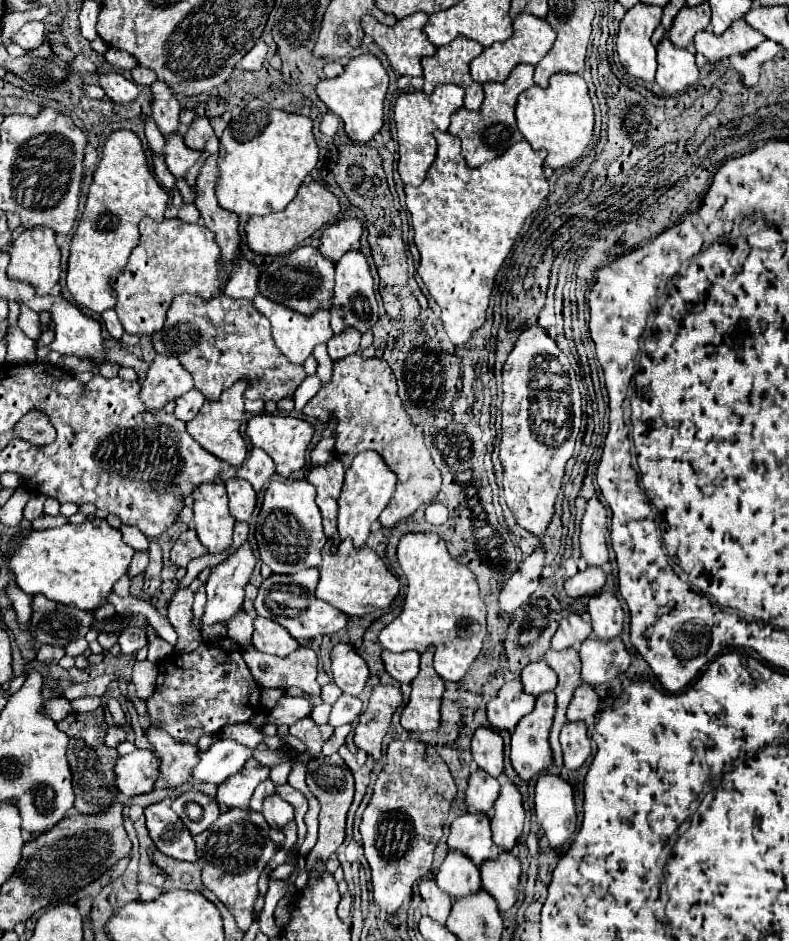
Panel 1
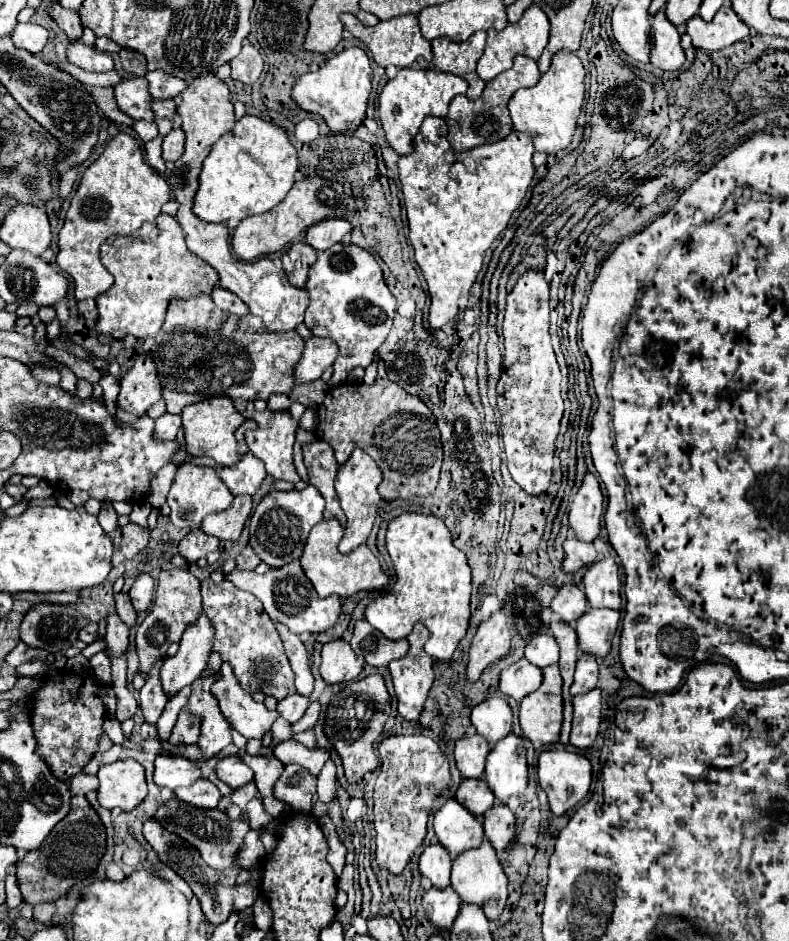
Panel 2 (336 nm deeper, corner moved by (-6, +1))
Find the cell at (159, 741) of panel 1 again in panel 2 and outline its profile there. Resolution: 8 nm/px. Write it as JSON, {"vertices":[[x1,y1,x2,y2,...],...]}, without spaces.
{"vertices":[[110,614,106,618,106,648,108,654,122,656,128,648,128,626,118,618,118,614]]}

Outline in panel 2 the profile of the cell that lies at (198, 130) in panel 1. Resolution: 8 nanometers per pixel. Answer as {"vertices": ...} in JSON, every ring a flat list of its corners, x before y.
{"vertices":[[176,128,164,138,162,158,170,160,170,162,176,162,182,152,184,152,184,132,180,128]]}

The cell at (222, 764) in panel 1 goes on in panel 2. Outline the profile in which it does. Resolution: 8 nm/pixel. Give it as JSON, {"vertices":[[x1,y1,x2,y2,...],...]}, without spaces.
{"vertices":[[158,756,154,760,154,784,160,788,178,788,188,786,198,780,202,772,188,760,178,756]]}

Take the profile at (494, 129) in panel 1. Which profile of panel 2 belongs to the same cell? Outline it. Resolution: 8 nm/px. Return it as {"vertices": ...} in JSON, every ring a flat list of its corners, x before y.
{"vertices":[[516,56,514,66,510,70,502,72,500,76,496,76,494,80,490,80,480,98,476,98,476,100,468,100,466,96,452,98,452,102,448,106,448,116,446,116,446,124,448,124,446,140,450,142,452,150,464,152,474,146,482,146,482,144,490,144,490,142,498,142,498,140,506,138,512,132,512,120,510,120,510,114,506,108,508,100,512,98,512,94,518,88,534,86,538,80,540,80,540,70,538,70,536,60,532,60,528,56]]}

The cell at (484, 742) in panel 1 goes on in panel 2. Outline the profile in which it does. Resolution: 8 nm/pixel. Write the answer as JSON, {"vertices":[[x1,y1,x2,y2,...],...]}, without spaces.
{"vertices":[[490,696,474,706,470,720,478,734,482,734,490,744,496,744,512,730,512,710,508,702,498,696]]}

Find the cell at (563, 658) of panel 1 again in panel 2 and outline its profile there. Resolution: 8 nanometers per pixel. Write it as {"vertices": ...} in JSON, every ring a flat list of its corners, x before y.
{"vertices":[[552,622,550,624,552,636,556,638,558,646,560,646,560,674,564,678,564,686,562,686,562,696,564,696,564,724,562,724,562,732,560,732,560,742,566,746,568,744,568,736,570,736,570,722,572,722,572,696,570,696,570,684,572,684,572,676,574,676,574,668,578,662,578,638,576,632,570,624,564,622]]}

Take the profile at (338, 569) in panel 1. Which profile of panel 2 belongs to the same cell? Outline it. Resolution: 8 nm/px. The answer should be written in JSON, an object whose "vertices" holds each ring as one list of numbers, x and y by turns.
{"vertices":[[322,520,320,524,316,524,316,528,312,528,304,552,300,556,302,570,312,582,320,598,326,598,330,594,338,594,340,598,346,598,358,592,372,592,388,582,388,576,382,572,378,558,370,552,366,544,358,546,348,554,340,554,338,542,342,536,344,536,344,528,338,524,338,520]]}

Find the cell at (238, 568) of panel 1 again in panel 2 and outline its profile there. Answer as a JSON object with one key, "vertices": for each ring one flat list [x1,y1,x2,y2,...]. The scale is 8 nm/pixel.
{"vertices":[[206,614,188,628,180,640,180,650,174,656,168,656,160,668,162,690,168,698,176,696,184,686,192,684,200,672,206,668,210,646,212,646,212,626]]}

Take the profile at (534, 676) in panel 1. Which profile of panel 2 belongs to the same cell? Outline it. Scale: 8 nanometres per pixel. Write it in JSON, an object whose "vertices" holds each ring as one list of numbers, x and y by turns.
{"vertices":[[542,634,532,638,526,648,524,648,524,656,536,664,538,668,546,668,550,664,558,662,558,644,554,640,552,634]]}

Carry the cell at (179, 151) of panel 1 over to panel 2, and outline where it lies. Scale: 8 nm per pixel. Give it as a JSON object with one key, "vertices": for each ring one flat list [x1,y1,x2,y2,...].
{"vertices":[[126,78,114,86,114,98,118,108,134,120,154,122,154,112,150,108,150,92,146,78]]}

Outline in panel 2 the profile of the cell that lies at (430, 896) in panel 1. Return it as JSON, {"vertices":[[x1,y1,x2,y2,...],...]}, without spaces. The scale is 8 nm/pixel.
{"vertices":[[432,842,420,856,420,872,422,876,432,880,432,886,444,888,450,884,450,868,452,856,440,842]]}

